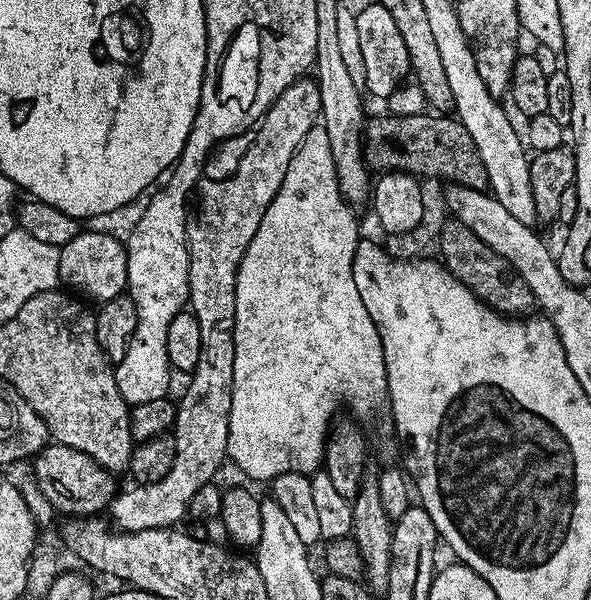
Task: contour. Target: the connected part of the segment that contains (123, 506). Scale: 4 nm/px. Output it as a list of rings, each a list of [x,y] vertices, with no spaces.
[[[312,78],[296,80],[289,88],[282,90],[282,94],[278,94],[276,101],[260,117],[258,127],[255,129],[256,137],[253,138],[252,145],[241,154],[240,161],[236,164],[236,173],[226,177],[225,180],[201,179],[194,189],[190,207],[186,212],[184,239],[188,245],[188,304],[194,318],[198,320],[201,350],[197,365],[190,373],[192,381],[189,382],[184,397],[181,400],[179,398],[176,404],[174,466],[170,466],[170,474],[166,474],[166,478],[153,484],[132,486],[129,492],[122,490],[112,497],[112,503],[108,505],[106,512],[107,515],[112,515],[111,523],[119,531],[137,532],[138,530],[154,530],[179,525],[179,520],[188,516],[190,498],[194,498],[195,492],[202,486],[213,483],[217,479],[216,471],[219,470],[220,463],[225,463],[228,455],[230,402],[234,386],[234,330],[236,329],[238,266],[246,254],[246,246],[250,246],[250,238],[258,234],[258,226],[286,178],[290,158],[294,158],[302,138],[306,138],[306,134],[314,131],[320,119],[320,87]]]

